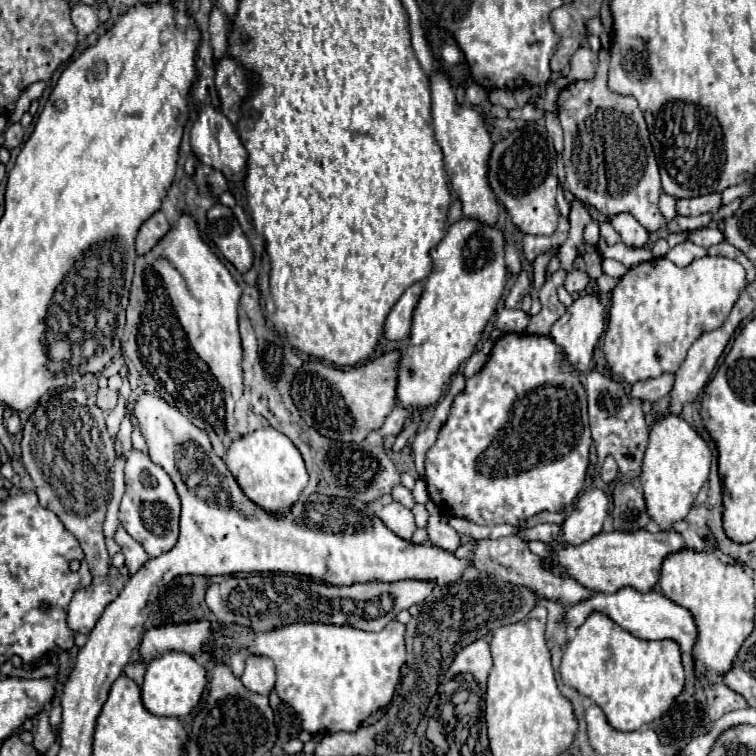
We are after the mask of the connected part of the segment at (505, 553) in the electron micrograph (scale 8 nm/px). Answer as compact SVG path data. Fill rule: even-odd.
M504 536L504 538L496 538L496 540L472 540L472 544L474 544L474 552L472 552L470 560L472 560L472 566L478 568L480 572L486 572L490 576L498 576L498 578L512 582L512 584L532 588L532 590L540 592L542 598L562 602L566 606L572 606L572 604L592 596L592 592L588 588L580 586L570 576L558 578L550 570L546 570L542 566L542 558L532 554L528 544L524 544L524 540L520 540L518 536Z

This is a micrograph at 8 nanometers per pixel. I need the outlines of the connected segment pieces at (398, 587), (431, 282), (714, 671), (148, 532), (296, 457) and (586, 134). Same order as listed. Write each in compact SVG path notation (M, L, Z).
M268 574L268 576L230 576L220 584L212 584L206 592L206 604L216 614L220 624L246 626L254 632L274 630L294 622L322 622L334 626L352 626L358 630L378 632L400 610L408 610L414 604L426 600L436 588L430 580L398 580L398 582L358 582L350 586L328 586L308 576L294 574Z
M460 220L454 222L442 242L430 250L432 256L432 274L426 280L424 292L412 312L412 328L410 340L400 352L398 362L398 384L396 384L396 404L404 410L426 410L438 402L444 392L446 382L456 374L458 366L468 360L476 344L492 318L496 304L504 292L504 284L508 280L508 270L504 264L504 236L498 228L488 228L476 220Z
M708 540L706 550L700 550L700 552L682 550L682 552L668 556L664 560L664 566L662 566L660 588L662 588L666 598L670 598L678 606L686 608L694 618L694 624L696 624L696 630L698 630L698 638L696 638L694 652L692 652L694 676L710 680L710 676L722 678L726 672L730 672L738 650L742 648L744 640L754 630L754 584L752 584L750 576L744 572L744 566L738 564L738 562L724 562L720 558L720 552L714 548L714 542Z
M132 450L126 458L126 492L120 504L122 528L142 544L150 558L156 558L178 542L178 518L180 498L172 478L158 464L154 464L148 454Z
M260 428L234 440L226 450L224 462L244 494L272 514L288 510L308 484L308 472L298 448L274 428Z
M604 48L596 76L590 82L574 82L560 92L558 118L564 128L564 186L608 218L628 212L648 232L658 232L666 226L666 218L658 210L662 186L644 114L634 98L610 92L608 64L610 54Z

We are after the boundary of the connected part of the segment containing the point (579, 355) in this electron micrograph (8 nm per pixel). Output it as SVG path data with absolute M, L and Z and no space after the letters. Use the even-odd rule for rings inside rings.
M586 294L580 296L550 328L550 338L560 346L566 362L572 366L574 372L586 372L590 370L590 362L592 362L592 352L594 346L598 342L598 338L604 332L604 306L600 304L600 298L594 294Z

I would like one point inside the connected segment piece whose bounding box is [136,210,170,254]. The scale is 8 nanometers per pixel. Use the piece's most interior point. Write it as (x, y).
(156, 226)

